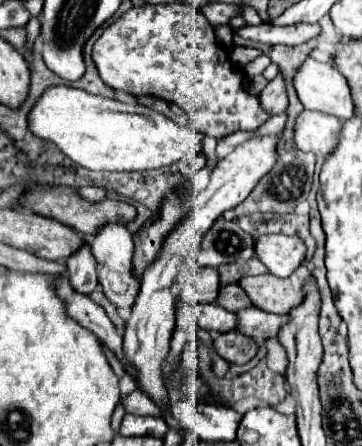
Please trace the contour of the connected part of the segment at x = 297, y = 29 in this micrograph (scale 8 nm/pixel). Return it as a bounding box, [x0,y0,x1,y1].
[237,24,321,44]

